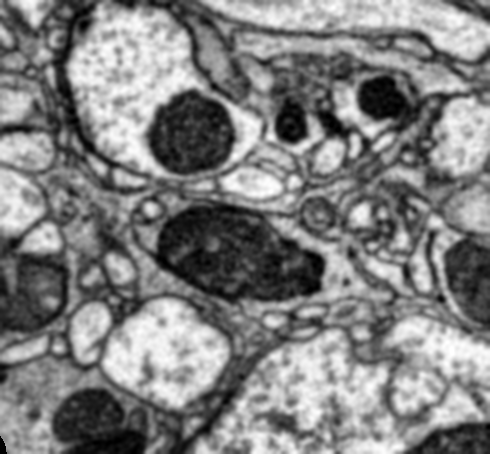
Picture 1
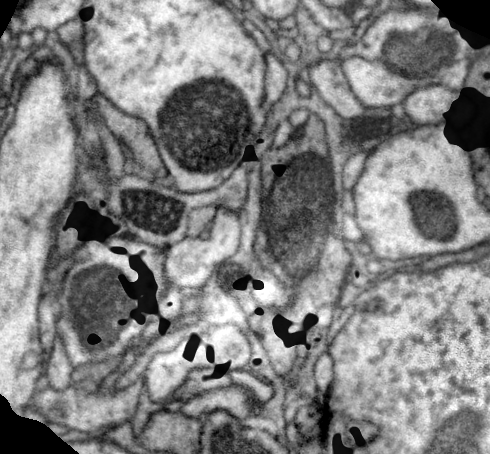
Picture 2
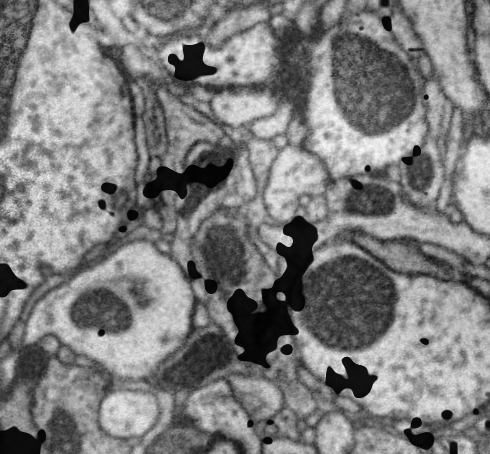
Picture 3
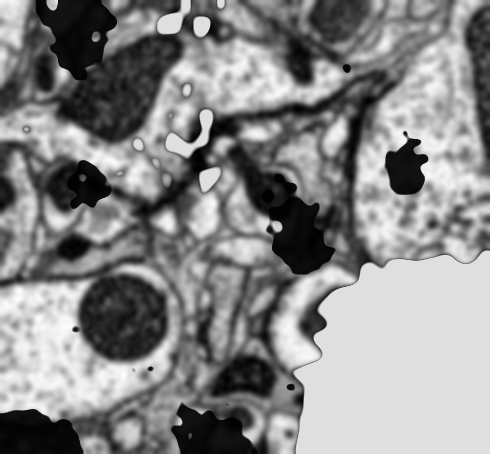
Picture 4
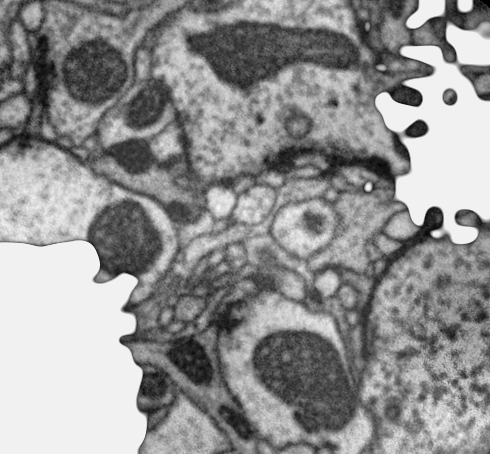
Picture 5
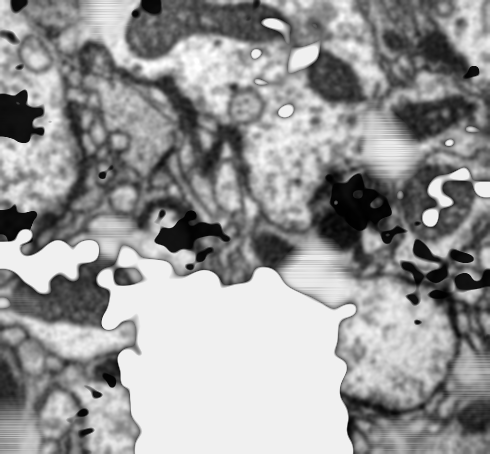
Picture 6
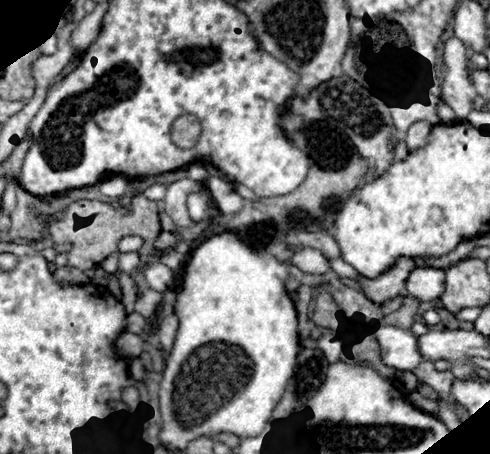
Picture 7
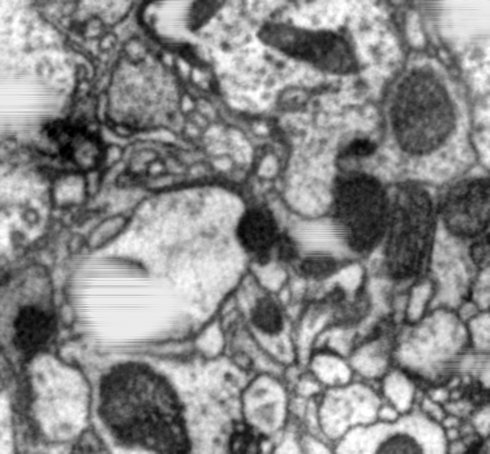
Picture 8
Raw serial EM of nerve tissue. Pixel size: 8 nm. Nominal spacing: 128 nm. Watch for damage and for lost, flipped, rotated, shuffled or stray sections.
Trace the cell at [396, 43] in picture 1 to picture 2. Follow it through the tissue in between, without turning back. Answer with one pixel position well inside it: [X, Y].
[47, 312]

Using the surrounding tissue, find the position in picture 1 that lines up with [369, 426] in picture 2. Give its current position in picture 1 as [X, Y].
[406, 394]

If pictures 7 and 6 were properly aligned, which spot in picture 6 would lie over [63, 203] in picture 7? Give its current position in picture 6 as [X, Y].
[115, 63]

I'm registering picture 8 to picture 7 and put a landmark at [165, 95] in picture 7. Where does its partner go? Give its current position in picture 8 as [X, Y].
[297, 60]

